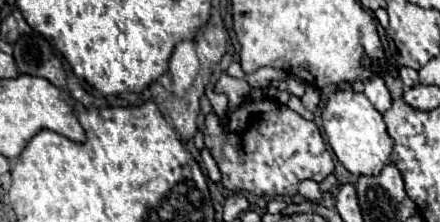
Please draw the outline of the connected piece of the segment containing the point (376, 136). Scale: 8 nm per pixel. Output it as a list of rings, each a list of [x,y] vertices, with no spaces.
[[[337,89],[333,95],[329,95],[321,117],[327,143],[331,145],[343,167],[355,177],[375,175],[381,171],[383,165],[391,161],[393,141],[387,135],[383,115],[371,105],[371,101],[363,93],[357,93],[353,89]]]

